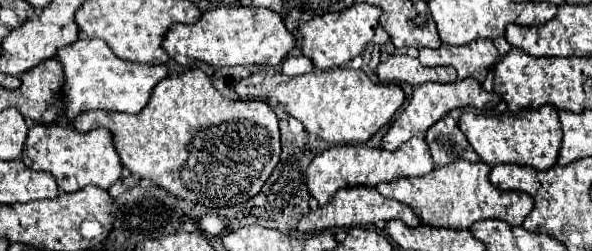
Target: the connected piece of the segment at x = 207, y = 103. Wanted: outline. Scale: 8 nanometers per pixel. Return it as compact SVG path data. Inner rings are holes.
M186 70L180 76L168 76L152 90L150 102L146 108L136 114L120 114L120 112L106 112L106 110L88 110L80 114L74 122L74 128L80 132L106 126L112 132L116 152L122 164L140 178L146 178L158 184L170 194L186 200L200 202L206 208L222 208L222 206L236 206L260 192L264 180L272 174L274 166L278 164L280 154L280 132L278 132L278 118L266 102L260 100L228 100L224 98L210 82L210 78L200 70Z

